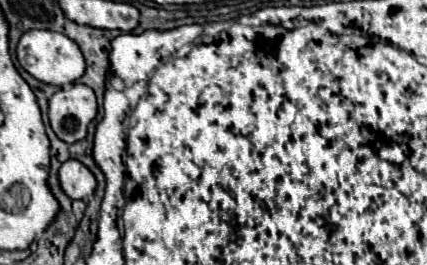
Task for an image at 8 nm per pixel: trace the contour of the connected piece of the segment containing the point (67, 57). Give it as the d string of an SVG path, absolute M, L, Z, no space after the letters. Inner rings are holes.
M31 29L21 35L21 39L17 43L17 61L35 79L49 83L49 85L57 85L57 87L75 83L85 71L85 59L83 59L81 49L77 47L77 43L71 41L63 33L45 31L45 29Z

